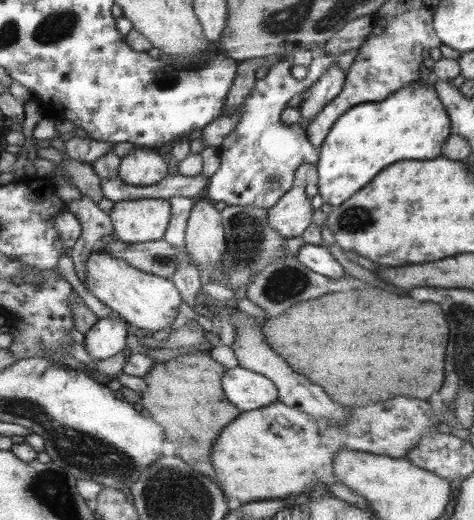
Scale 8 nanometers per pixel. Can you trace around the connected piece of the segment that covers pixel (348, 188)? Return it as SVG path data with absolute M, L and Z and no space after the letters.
M422 81L412 82L382 101L351 107L331 127L320 147L318 194L323 202L339 206L396 161L436 159L450 135L450 120L434 85Z

